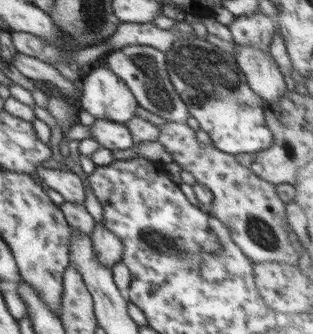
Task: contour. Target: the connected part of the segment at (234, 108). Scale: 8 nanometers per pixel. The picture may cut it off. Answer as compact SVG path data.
M182 38L172 44L166 59L169 79L176 93L216 148L232 155L255 154L273 144L273 133L265 121L264 101L250 89L232 53L203 39Z

